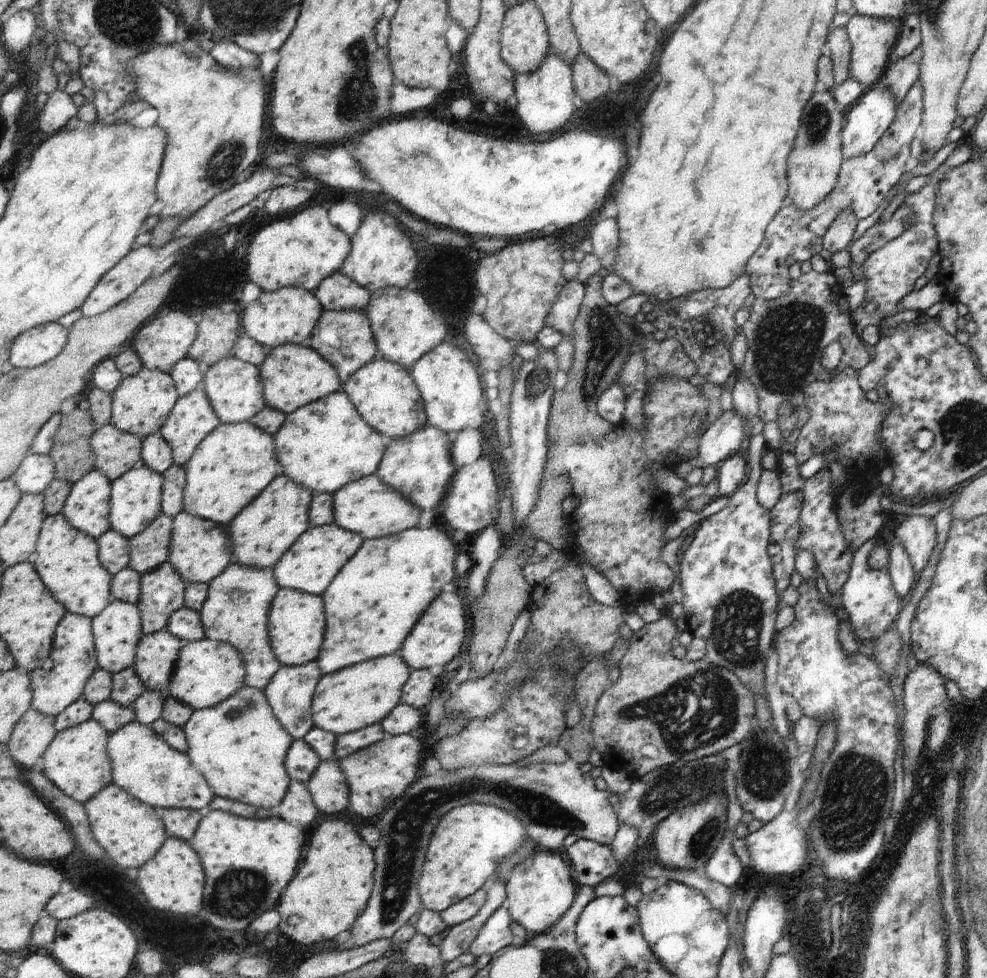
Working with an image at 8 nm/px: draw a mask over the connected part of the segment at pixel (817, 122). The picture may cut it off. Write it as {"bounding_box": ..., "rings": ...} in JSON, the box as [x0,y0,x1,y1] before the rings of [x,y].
{"bounding_box":[785,90,842,212],"rings":[[[829,90],[812,93],[807,100],[799,120],[799,130],[793,140],[791,152],[785,160],[787,176],[787,198],[795,208],[807,212],[815,204],[819,204],[835,186],[839,167],[841,166],[840,132],[842,110],[829,94]]]}

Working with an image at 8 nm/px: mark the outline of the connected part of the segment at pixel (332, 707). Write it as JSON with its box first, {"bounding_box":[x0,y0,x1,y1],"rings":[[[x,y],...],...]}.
{"bounding_box":[311,653,412,736],"rings":[[[393,653],[323,675],[315,689],[311,708],[315,727],[339,736],[379,724],[401,703],[403,686],[409,682],[411,673],[412,668],[402,656]]]}

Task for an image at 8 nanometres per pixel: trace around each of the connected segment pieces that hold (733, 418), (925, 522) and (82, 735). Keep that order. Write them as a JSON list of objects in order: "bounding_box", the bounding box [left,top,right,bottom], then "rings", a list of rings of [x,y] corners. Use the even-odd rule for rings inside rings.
[{"bounding_box":[699,407,745,466],"rings":[[[731,407],[723,410],[703,432],[703,438],[699,443],[699,458],[703,466],[713,466],[723,462],[739,450],[739,446],[745,438],[745,422],[737,414],[737,410]]]},{"bounding_box":[893,515,937,575],"rings":[[[923,515],[907,516],[893,534],[899,544],[903,544],[903,550],[909,556],[909,562],[917,575],[927,566],[931,550],[937,542],[932,518]]]},{"bounding_box":[43,719,113,805],"rings":[[[95,719],[64,731],[58,731],[47,752],[43,755],[43,772],[67,796],[85,805],[103,789],[113,784],[113,766],[107,750],[109,739],[108,730],[99,720]]]}]

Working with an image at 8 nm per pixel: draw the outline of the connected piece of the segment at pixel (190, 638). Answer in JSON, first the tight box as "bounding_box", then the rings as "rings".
{"bounding_box":[166,606,207,643],"rings":[[[187,606],[171,615],[169,626],[166,629],[173,636],[177,636],[179,640],[187,643],[200,641],[207,637],[200,612]]]}

